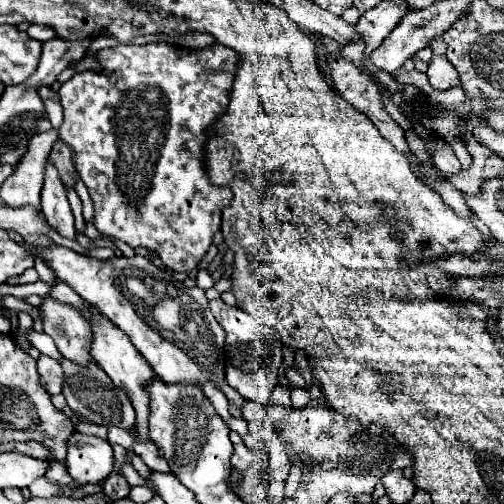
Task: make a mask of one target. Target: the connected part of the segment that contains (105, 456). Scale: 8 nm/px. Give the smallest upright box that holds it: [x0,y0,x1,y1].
[67,433,113,483]

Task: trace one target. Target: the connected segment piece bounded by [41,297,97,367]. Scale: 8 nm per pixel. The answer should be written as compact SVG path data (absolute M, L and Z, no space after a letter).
M45 297L41 311L43 311L43 331L55 339L55 345L65 359L81 367L97 363L91 355L93 345L91 325L71 305Z

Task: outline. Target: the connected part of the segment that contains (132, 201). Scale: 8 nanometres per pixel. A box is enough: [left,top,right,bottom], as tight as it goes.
[59,41,237,273]

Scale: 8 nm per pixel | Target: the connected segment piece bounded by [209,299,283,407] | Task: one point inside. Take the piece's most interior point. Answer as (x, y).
(254, 353)

